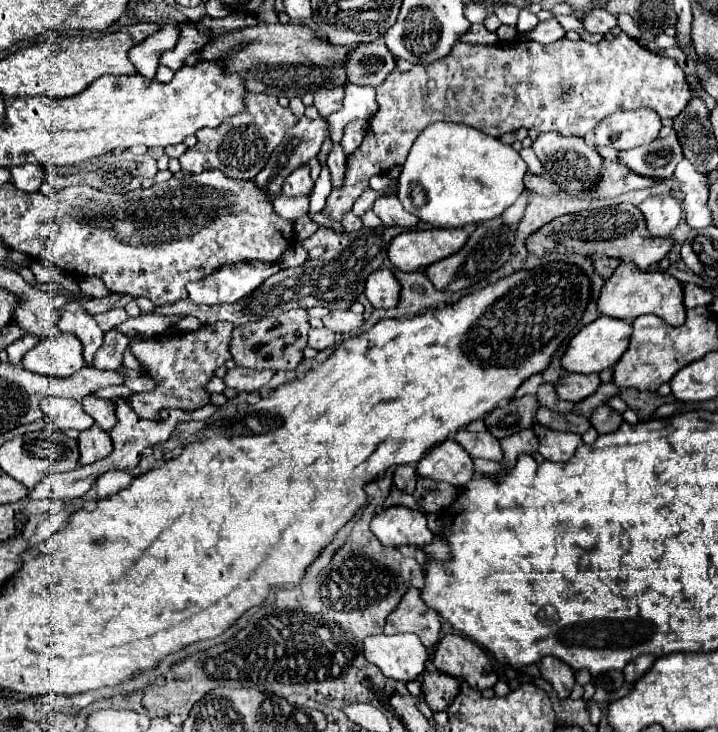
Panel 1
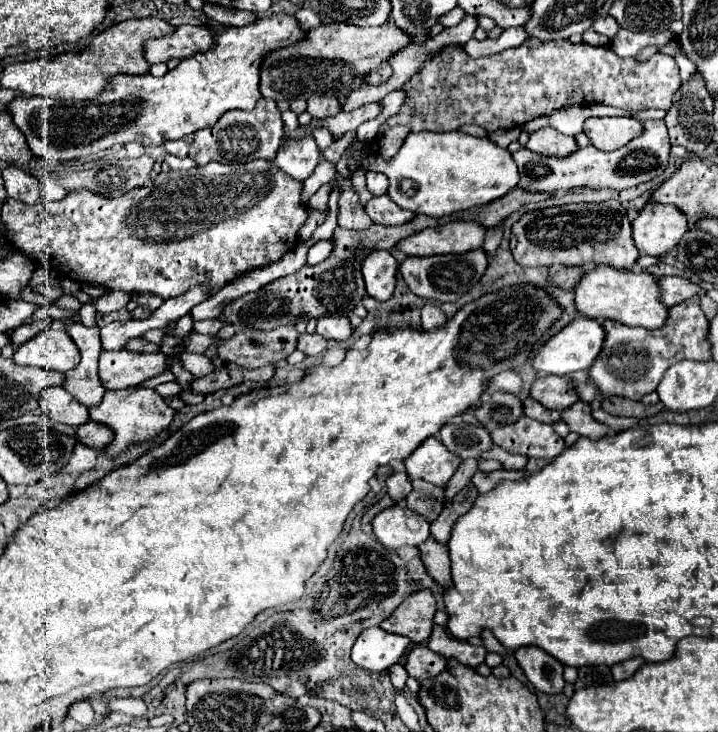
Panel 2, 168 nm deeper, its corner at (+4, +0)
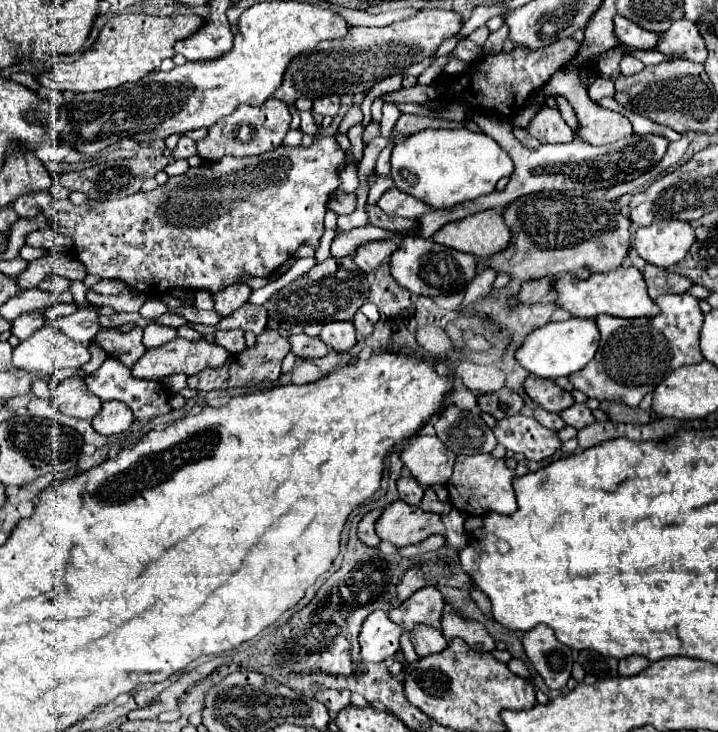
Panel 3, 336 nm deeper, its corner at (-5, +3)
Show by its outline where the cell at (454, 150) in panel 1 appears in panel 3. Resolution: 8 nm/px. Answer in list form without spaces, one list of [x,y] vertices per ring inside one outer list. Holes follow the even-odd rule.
[[[464,127],[424,129],[406,137],[394,147],[390,165],[396,189],[424,201],[432,209],[446,209],[488,195],[500,179],[512,177],[514,173],[514,161],[492,137]]]

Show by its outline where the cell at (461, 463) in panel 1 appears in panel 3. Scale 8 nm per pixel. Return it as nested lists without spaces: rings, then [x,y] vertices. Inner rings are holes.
[[[436,435],[412,437],[400,457],[420,485],[448,483],[456,463],[456,453],[450,453]]]

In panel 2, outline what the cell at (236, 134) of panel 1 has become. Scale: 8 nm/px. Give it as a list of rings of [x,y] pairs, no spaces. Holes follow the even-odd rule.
[[[261,98],[251,112],[245,110],[225,112],[215,126],[199,130],[191,144],[189,156],[197,162],[197,166],[205,166],[211,160],[221,164],[245,164],[257,158],[273,160],[281,146],[281,140],[283,140],[281,112],[277,110],[277,104],[273,100]]]

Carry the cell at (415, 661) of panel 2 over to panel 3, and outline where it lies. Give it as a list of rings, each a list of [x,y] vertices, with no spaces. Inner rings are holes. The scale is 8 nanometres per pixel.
[[[422,625],[410,633],[410,641],[412,641],[418,657],[442,653],[442,649],[448,647],[448,641],[442,637],[442,633],[438,629],[428,629]]]

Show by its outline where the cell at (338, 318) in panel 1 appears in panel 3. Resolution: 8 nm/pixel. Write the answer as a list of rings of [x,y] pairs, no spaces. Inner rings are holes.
[[[334,321],[334,323],[326,323],[320,339],[326,345],[332,345],[336,351],[348,351],[354,343],[356,343],[356,329],[352,321]]]

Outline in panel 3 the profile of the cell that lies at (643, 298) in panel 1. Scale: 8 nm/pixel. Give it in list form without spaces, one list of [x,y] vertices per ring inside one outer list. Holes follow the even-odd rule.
[[[630,263],[608,273],[594,273],[588,279],[578,279],[576,275],[566,273],[556,279],[554,287],[558,291],[556,303],[562,309],[570,311],[574,317],[596,317],[600,313],[608,313],[614,317],[654,317],[660,313],[658,305],[648,295],[642,271],[638,271]]]

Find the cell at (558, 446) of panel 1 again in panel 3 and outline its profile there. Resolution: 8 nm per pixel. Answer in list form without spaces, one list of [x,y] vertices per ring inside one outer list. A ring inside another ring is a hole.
[[[514,415],[500,419],[494,427],[494,435],[500,445],[514,453],[522,453],[530,461],[542,461],[558,453],[554,445],[556,433],[542,427],[534,417]]]

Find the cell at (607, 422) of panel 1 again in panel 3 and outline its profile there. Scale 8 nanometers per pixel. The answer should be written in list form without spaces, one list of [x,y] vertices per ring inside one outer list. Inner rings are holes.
[[[574,403],[570,409],[562,411],[560,415],[566,421],[566,425],[572,425],[574,429],[584,429],[596,421],[588,405],[580,405],[580,403]]]

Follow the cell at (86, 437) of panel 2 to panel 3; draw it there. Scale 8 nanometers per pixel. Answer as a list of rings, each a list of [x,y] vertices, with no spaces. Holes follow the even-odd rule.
[[[122,403],[102,405],[102,411],[92,419],[92,427],[100,435],[118,435],[130,429],[134,417]]]

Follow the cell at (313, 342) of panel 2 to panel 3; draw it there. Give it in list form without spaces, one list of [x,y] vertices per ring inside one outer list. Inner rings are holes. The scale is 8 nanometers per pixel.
[[[306,333],[290,335],[288,337],[292,345],[292,353],[296,353],[300,359],[318,359],[328,353],[328,345],[322,343],[320,337],[308,337]]]

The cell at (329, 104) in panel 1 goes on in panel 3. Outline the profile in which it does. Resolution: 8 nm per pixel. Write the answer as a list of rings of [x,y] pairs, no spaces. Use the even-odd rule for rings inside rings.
[[[326,95],[326,97],[318,97],[314,101],[314,107],[312,107],[316,113],[320,115],[328,115],[328,117],[334,117],[340,109],[340,95]]]

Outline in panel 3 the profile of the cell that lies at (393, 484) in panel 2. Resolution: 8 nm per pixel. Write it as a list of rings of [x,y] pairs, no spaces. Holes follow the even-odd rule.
[[[402,477],[398,479],[398,495],[400,501],[408,505],[418,505],[422,499],[422,485],[414,477]]]

